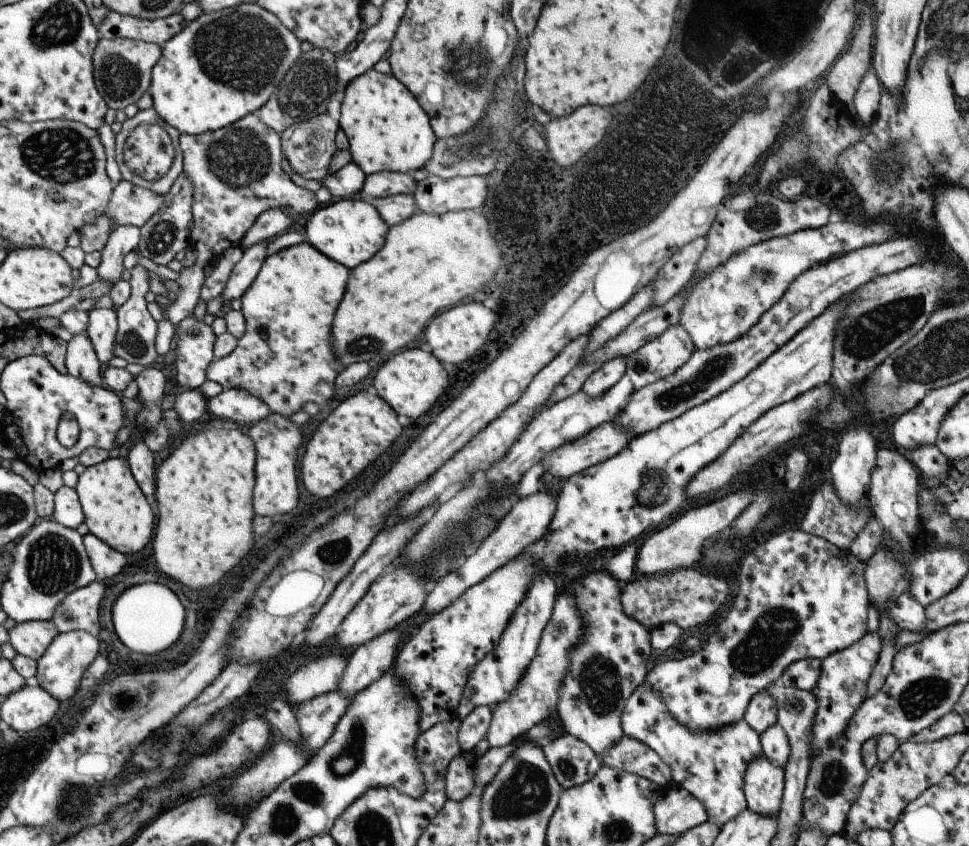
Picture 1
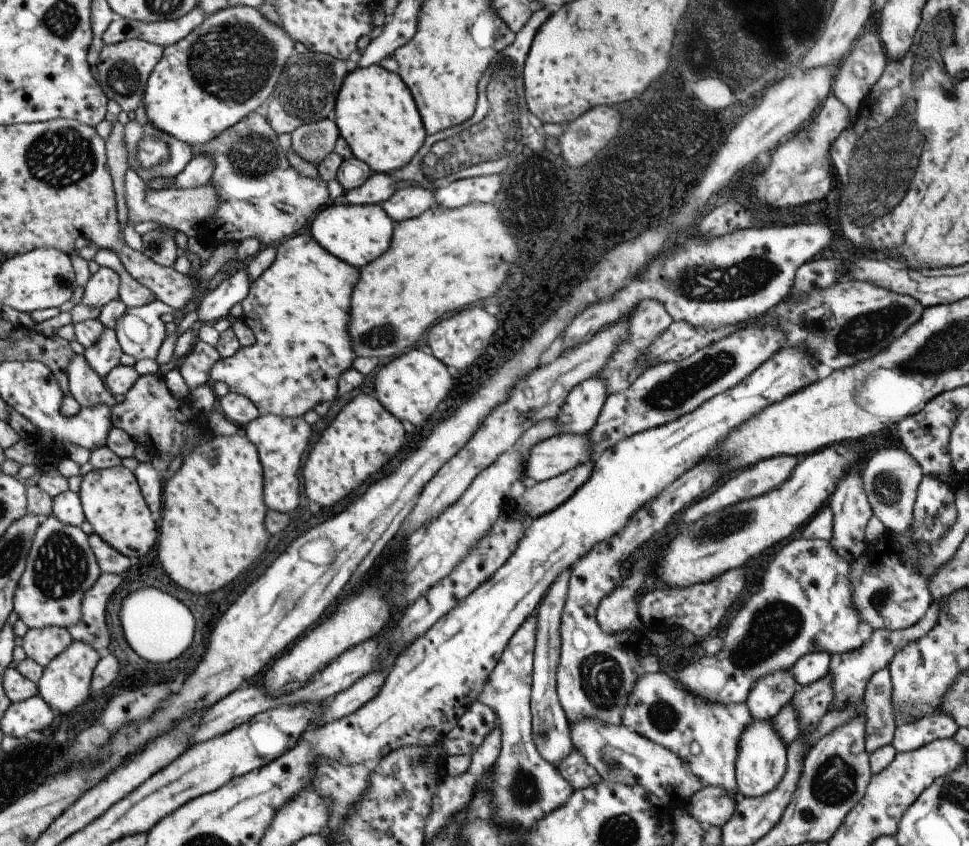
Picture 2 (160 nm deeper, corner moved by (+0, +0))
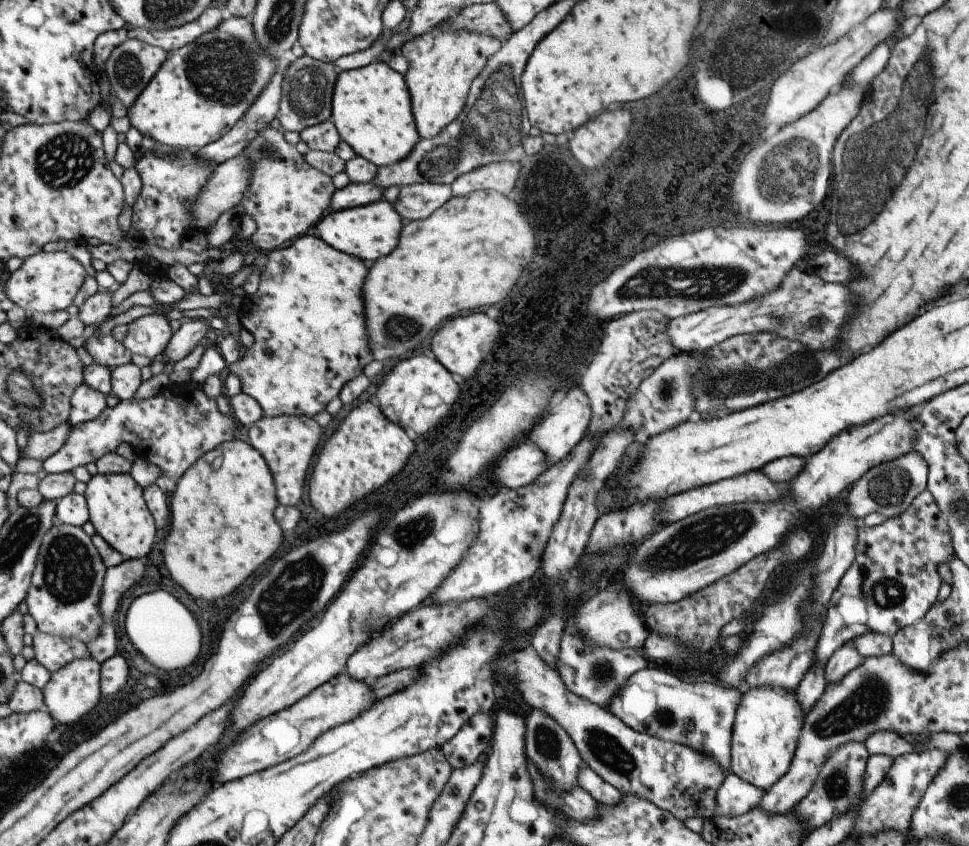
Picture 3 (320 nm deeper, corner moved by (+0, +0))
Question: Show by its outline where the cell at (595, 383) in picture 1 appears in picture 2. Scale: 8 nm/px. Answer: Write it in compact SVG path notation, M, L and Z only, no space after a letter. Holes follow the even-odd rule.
M590 377L572 388L553 420L555 435L585 435L595 424L605 400L607 384L603 378Z

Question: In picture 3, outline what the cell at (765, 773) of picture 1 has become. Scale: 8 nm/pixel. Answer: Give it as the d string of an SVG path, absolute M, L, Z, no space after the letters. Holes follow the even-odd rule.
M743 687L731 727L729 772L765 791L773 786L788 771L805 715L793 689Z

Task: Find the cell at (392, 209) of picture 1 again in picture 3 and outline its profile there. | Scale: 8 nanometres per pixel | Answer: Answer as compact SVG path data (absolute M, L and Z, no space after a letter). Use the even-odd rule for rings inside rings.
M425 179L420 183L401 186L392 205L401 219L416 221L427 218L451 197L449 185Z

